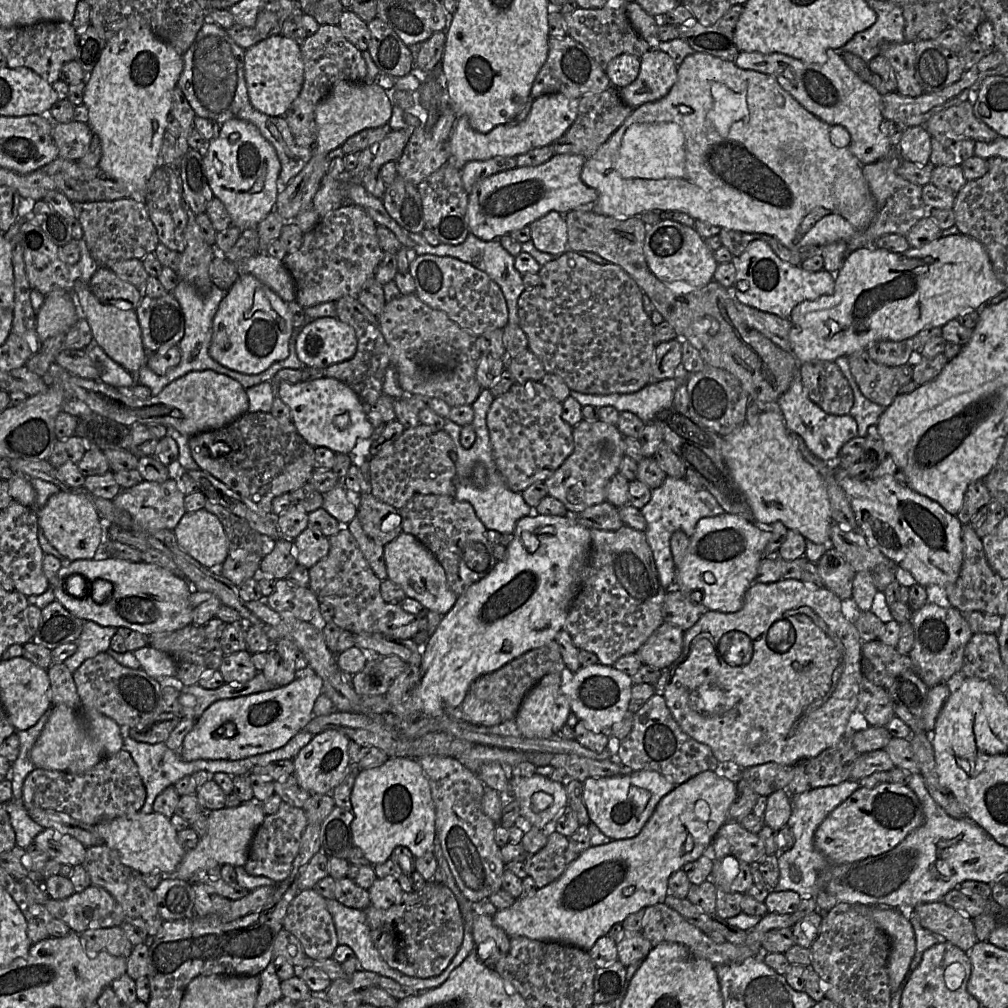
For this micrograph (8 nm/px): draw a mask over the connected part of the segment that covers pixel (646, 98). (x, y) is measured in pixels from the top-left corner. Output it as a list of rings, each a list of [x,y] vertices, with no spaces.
[[[651,49],[640,61],[638,77],[619,89],[622,100],[632,108],[662,99],[677,81],[678,66],[667,53]]]

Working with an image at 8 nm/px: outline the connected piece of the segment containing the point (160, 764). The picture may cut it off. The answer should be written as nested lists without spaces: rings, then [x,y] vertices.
[[[121,727],[123,735],[123,750],[127,751],[138,767],[139,775],[146,789],[146,801],[140,812],[143,814],[153,813],[153,803],[155,798],[162,793],[167,787],[173,786],[180,779],[191,776],[199,771],[207,771],[208,773],[226,773],[230,776],[247,776],[256,766],[263,766],[279,760],[293,760],[299,751],[306,746],[313,738],[313,735],[308,732],[299,732],[285,746],[264,753],[255,755],[242,760],[194,760],[185,761],[179,754],[179,751],[168,748],[165,742],[157,744],[147,744],[137,742],[129,737],[130,727]]]

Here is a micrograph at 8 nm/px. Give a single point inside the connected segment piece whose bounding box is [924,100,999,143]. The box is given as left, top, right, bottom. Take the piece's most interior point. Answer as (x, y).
(959, 121)

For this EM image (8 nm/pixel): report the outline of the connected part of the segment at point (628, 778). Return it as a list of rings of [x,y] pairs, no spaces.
[[[638,770],[626,775],[590,777],[583,781],[583,799],[590,821],[611,840],[637,836],[659,801],[676,785],[655,771]]]

